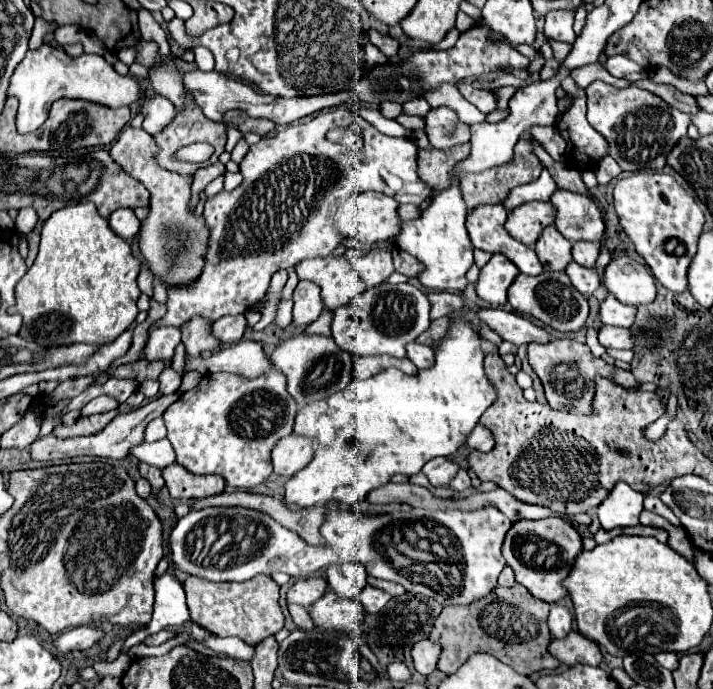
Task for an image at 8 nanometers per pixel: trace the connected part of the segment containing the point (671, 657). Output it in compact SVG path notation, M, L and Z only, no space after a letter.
M657 653L655 655L655 661L659 663L659 665L663 665L665 669L669 669L669 671L673 671L673 669L677 669L677 665L679 665L679 659L677 659L677 655L675 653Z

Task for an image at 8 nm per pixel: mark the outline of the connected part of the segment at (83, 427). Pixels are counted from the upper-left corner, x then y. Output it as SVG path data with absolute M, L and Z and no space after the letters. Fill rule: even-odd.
M109 411L109 413L101 413L101 415L89 415L89 417L79 417L75 421L75 425L65 427L65 425L57 425L57 431L53 431L55 437L67 439L67 437L77 437L77 435L95 435L99 431L103 431L111 419L117 415L119 411Z

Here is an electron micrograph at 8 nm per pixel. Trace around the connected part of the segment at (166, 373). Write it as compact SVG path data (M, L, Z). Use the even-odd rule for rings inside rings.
M167 367L167 369L163 369L163 373L159 375L159 383L161 383L159 393L161 393L161 395L171 395L171 393L175 393L175 391L179 389L179 385L181 385L181 375L175 373L171 367Z

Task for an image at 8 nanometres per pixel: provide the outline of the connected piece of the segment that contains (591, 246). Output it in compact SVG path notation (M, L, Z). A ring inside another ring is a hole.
M581 241L581 243L573 243L573 261L583 265L583 267L595 267L599 255L599 243L591 243L591 241Z

